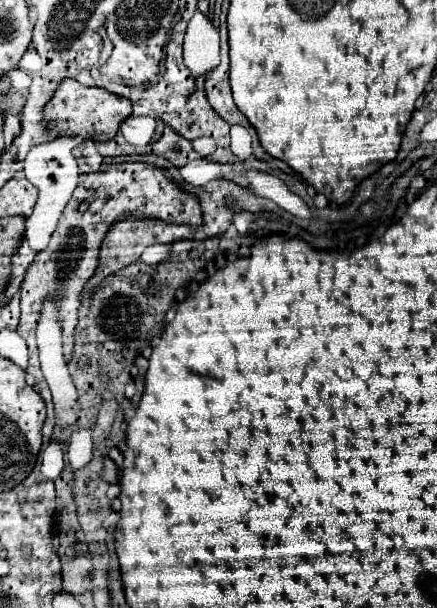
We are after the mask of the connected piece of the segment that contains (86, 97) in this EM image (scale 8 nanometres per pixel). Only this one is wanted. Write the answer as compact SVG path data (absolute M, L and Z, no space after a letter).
M64 78L52 98L44 106L44 122L54 136L82 136L98 142L108 142L116 136L120 122L132 114L128 98L112 94L104 88L86 88L72 78Z

